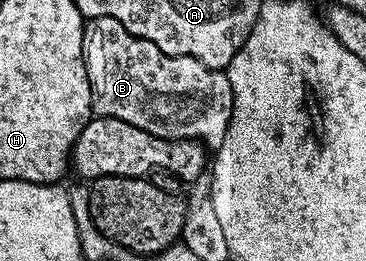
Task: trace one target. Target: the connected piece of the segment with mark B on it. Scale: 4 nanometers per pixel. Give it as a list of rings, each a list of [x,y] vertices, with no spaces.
[[[92,17],[83,34],[83,58],[93,95],[93,111],[98,116],[119,118],[147,130],[161,140],[196,140],[206,149],[215,150],[227,134],[233,109],[233,91],[228,75],[220,68],[208,68],[190,56],[172,56],[150,40],[131,34],[115,18]]]

